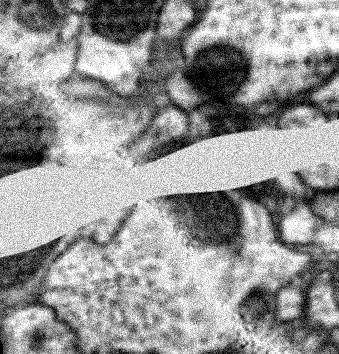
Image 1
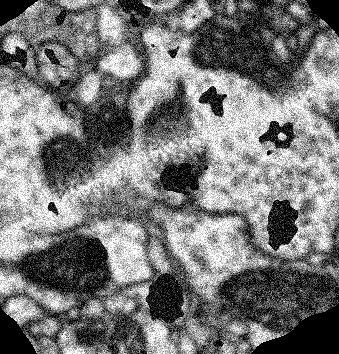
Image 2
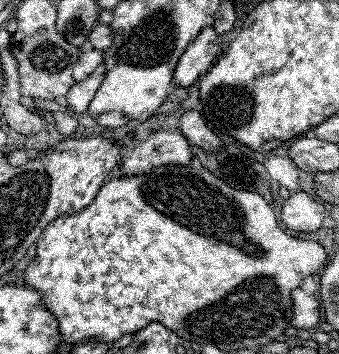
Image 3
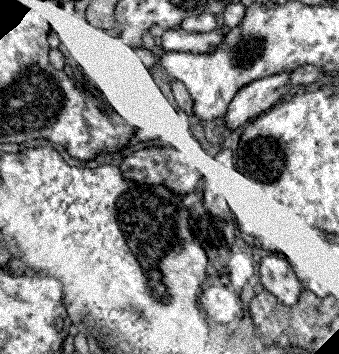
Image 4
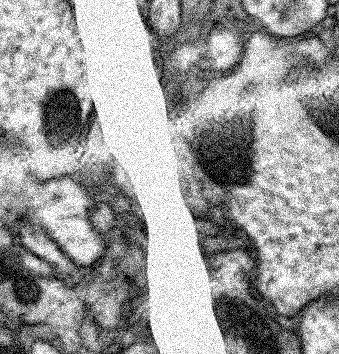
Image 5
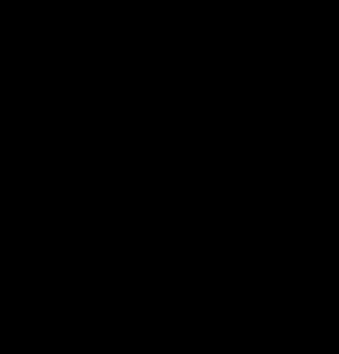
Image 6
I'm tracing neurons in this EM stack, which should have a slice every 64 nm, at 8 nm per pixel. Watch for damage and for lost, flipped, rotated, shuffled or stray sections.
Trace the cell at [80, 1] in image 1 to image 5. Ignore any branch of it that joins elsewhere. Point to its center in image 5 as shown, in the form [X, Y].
[1, 238]

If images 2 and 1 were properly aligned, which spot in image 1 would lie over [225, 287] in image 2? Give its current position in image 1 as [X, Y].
[38, 133]

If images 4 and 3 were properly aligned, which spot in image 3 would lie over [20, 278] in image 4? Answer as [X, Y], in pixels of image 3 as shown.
[126, 350]

